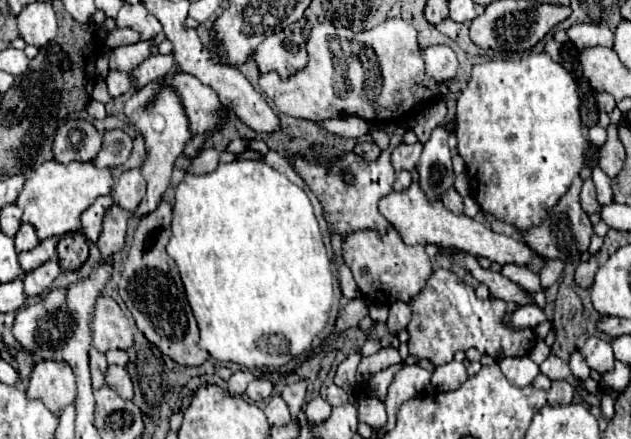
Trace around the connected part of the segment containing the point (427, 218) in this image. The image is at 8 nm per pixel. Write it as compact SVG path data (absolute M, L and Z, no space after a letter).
M411 184L407 190L403 192L391 192L387 196L387 200L381 200L379 204L381 214L393 224L393 228L403 236L403 240L407 244L437 244L437 246L447 246L447 248L457 248L463 252L469 252L473 256L483 256L491 262L497 264L525 264L529 266L533 272L539 272L539 268L543 266L541 256L537 256L529 246L519 244L517 240L503 236L503 234L495 234L487 224L477 222L473 218L467 216L455 216L451 214L443 202L431 202L427 200L427 196L423 194L423 190L419 188L419 184Z

